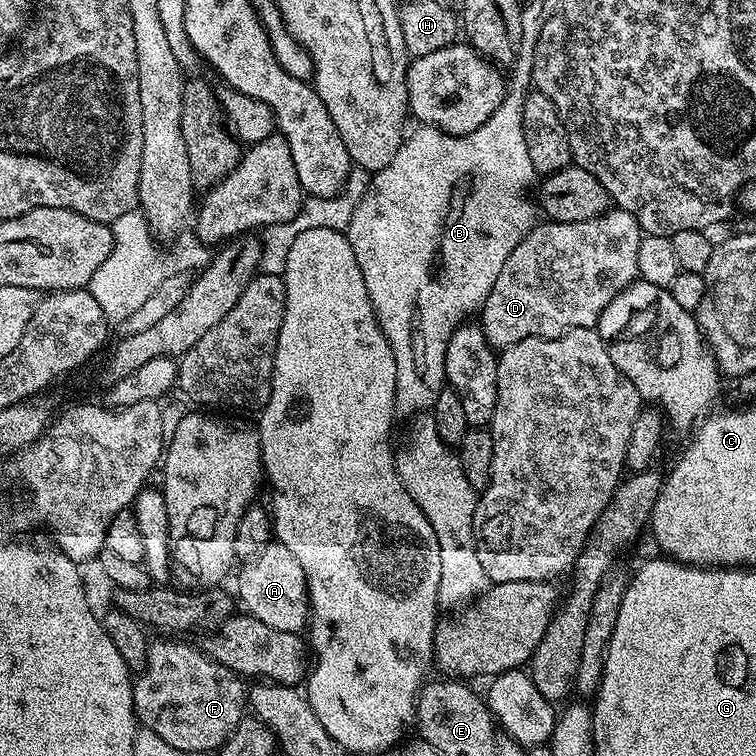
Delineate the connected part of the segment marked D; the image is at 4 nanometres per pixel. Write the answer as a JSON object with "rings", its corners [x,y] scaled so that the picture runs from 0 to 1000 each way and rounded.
{"rings":[[[806,278],[775,294],[710,295],[696,315],[680,325],[675,341],[669,341],[669,352],[664,352],[659,369],[653,372],[653,384],[648,384],[634,414],[632,427],[652,462],[675,460],[702,444],[733,450],[761,434],[787,435],[796,410],[802,410],[810,396],[843,369],[848,311],[845,291],[821,278]]]}

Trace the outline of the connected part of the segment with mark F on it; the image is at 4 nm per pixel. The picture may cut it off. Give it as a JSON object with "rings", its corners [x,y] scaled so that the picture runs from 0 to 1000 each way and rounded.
{"rings":[[[238,844],[202,845],[196,853],[192,885],[184,889],[175,906],[180,951],[189,962],[204,966],[214,981],[230,987],[230,992],[246,992],[250,997],[280,995],[296,984],[303,972],[325,947],[325,905],[311,889],[280,873],[263,856],[242,852]]]}

